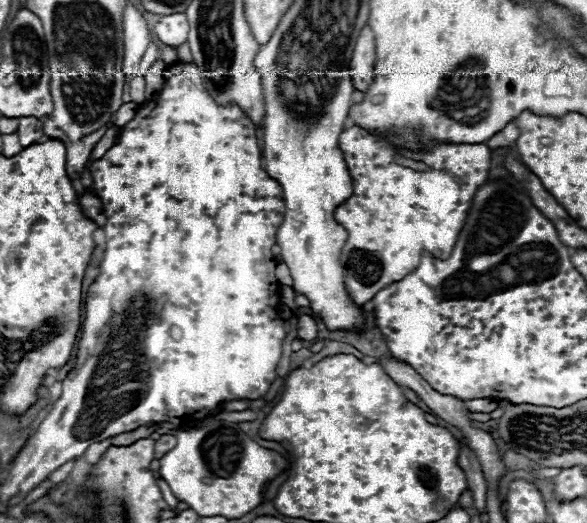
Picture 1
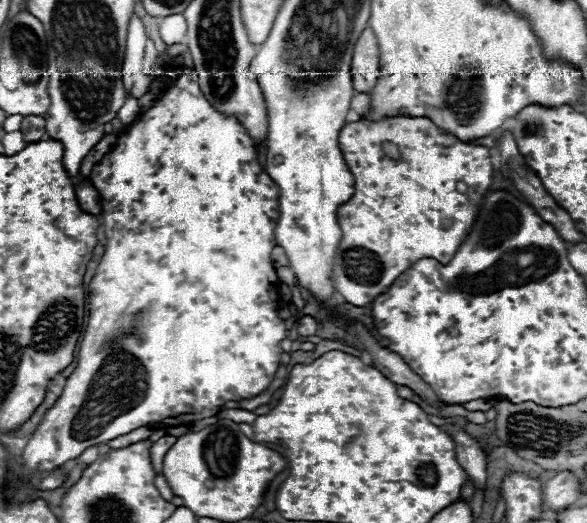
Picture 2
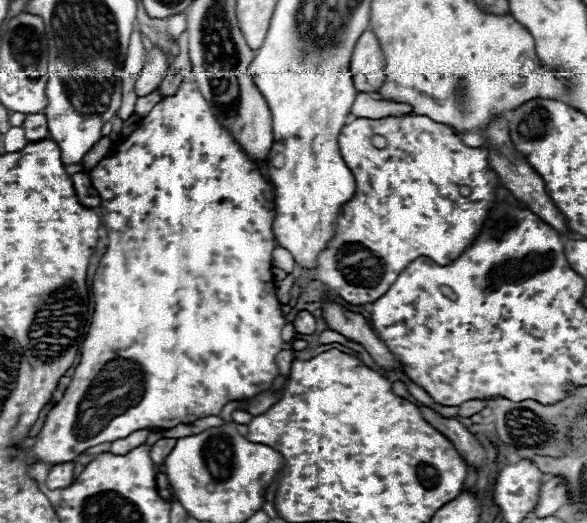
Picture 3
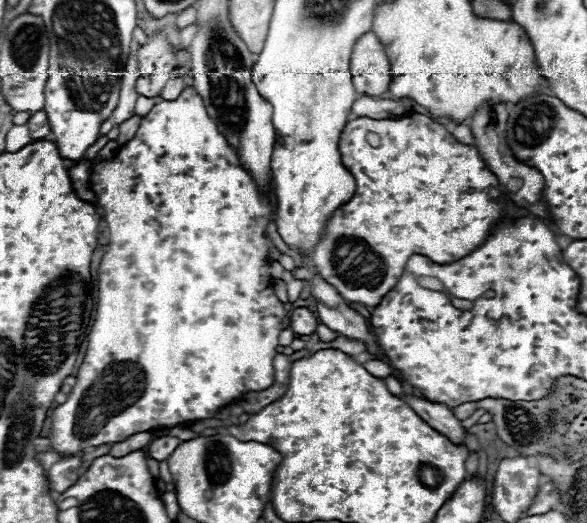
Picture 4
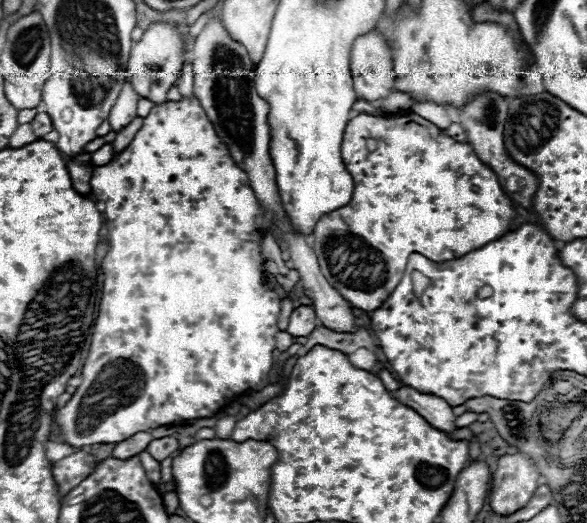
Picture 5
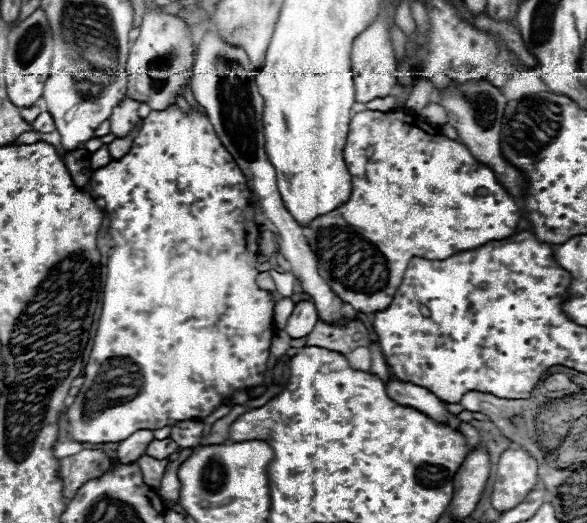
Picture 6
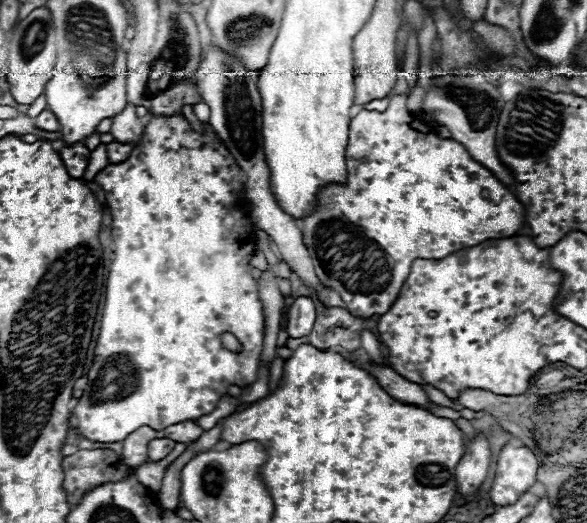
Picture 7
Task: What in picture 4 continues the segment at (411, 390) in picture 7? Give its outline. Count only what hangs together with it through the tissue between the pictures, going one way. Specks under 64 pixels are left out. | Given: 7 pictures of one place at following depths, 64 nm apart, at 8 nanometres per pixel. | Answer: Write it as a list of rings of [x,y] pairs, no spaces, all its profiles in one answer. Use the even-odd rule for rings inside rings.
[[[404,396],[406,402],[414,408],[414,412],[428,422],[434,430],[444,434],[454,444],[464,444],[464,438],[468,434],[466,428],[462,428],[460,420],[452,414],[452,410],[446,404],[434,404],[430,400],[420,400],[416,396]]]

